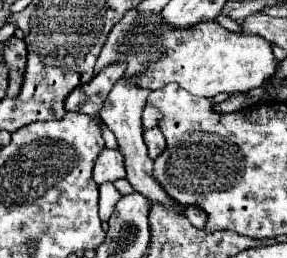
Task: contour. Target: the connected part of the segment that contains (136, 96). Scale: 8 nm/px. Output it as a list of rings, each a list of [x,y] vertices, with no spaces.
[[[121,79],[113,91],[109,93],[103,109],[99,115],[103,115],[103,123],[115,133],[117,137],[117,143],[119,143],[119,149],[125,157],[125,171],[127,171],[127,181],[131,183],[131,187],[141,193],[151,205],[163,205],[163,207],[173,207],[177,205],[167,193],[165,189],[159,185],[157,179],[153,179],[153,161],[149,159],[147,155],[147,149],[145,149],[145,143],[143,143],[143,127],[141,127],[141,113],[143,113],[143,107],[147,103],[147,95],[149,91],[147,89],[139,89],[133,85],[131,79]]]

